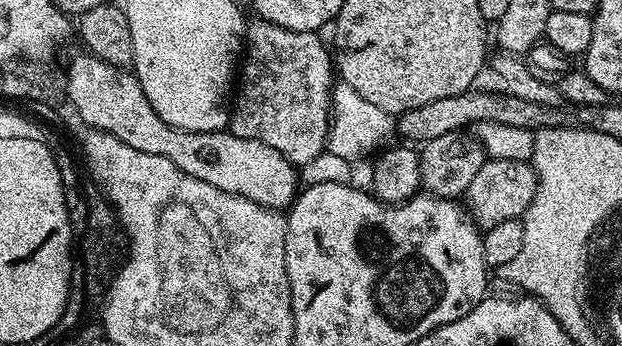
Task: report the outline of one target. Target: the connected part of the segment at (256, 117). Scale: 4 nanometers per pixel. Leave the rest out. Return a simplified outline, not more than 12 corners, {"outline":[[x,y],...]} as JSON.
{"outline":[[248,21],[230,133],[297,168],[327,144],[333,54]]}

